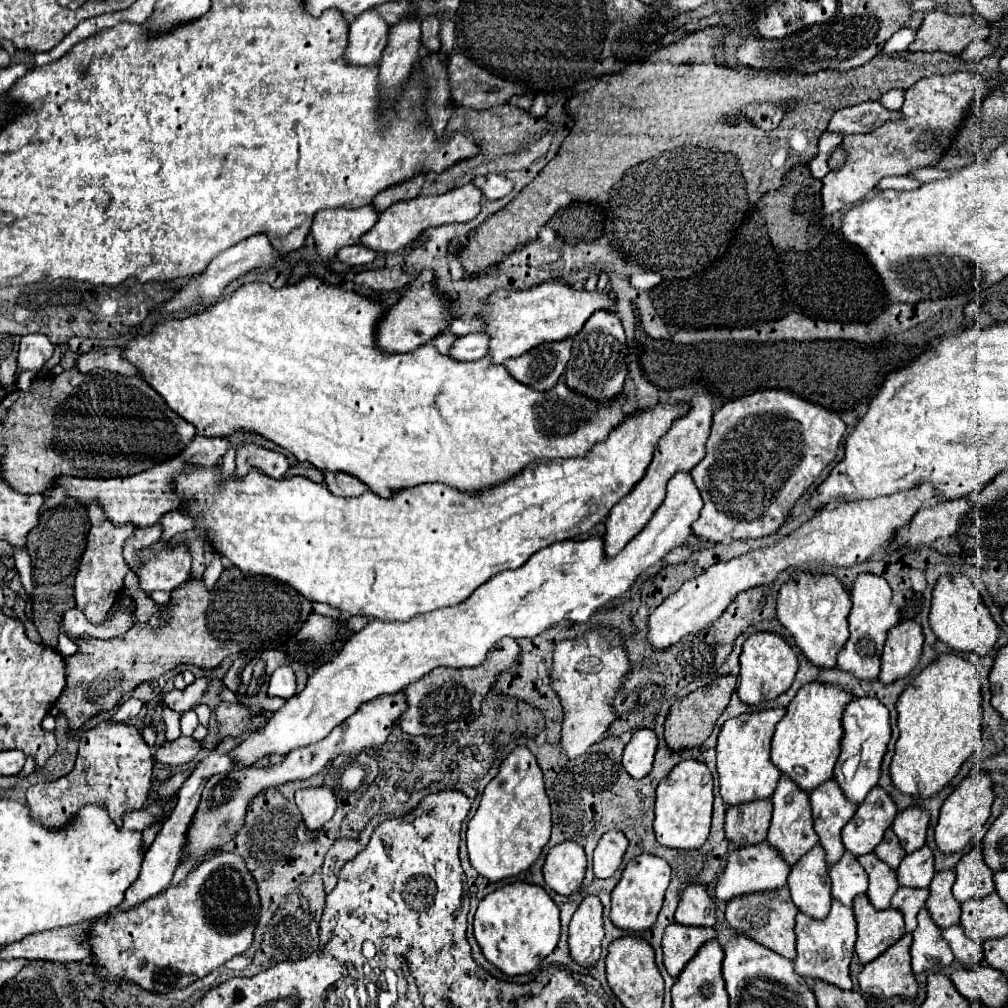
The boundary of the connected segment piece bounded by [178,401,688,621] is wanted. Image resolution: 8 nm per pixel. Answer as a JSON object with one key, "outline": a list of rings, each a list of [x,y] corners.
{"outline":[[[658,401],[652,409],[626,417],[584,457],[530,463],[516,477],[480,491],[462,491],[444,483],[424,483],[398,491],[390,499],[382,499],[372,491],[360,497],[336,497],[326,485],[318,485],[300,475],[272,479],[254,469],[242,479],[232,477],[220,483],[218,469],[184,465],[184,471],[178,475],[178,493],[186,501],[182,511],[190,511],[196,517],[196,529],[204,533],[206,543],[216,547],[222,557],[242,573],[282,579],[294,585],[294,589],[300,589],[310,601],[328,603],[342,613],[358,613],[368,619],[384,621],[410,621],[414,615],[458,605],[500,571],[514,571],[536,551],[580,535],[582,519],[584,533],[604,521],[614,503],[628,495],[644,477],[660,437],[670,429],[672,421],[684,417],[684,413],[688,413],[686,401]]]}

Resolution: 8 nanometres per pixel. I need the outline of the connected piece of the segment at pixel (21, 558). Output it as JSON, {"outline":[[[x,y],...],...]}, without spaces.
{"outline":[[[20,549],[20,551],[14,551],[14,559],[16,559],[16,571],[20,575],[20,583],[24,585],[28,597],[32,599],[34,597],[34,585],[32,585],[32,565],[30,565],[30,557],[28,557],[28,551],[26,549]]]}

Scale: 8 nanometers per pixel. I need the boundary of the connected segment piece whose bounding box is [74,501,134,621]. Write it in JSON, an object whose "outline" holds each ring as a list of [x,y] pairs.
{"outline":[[[96,501],[90,503],[88,515],[90,515],[92,529],[88,535],[82,563],[80,563],[80,571],[76,575],[74,593],[76,593],[76,607],[82,609],[82,613],[90,621],[102,621],[108,615],[108,611],[112,609],[112,605],[116,603],[116,593],[122,591],[124,577],[130,571],[122,557],[122,543],[134,531],[134,527],[130,523],[114,525],[112,521],[108,521],[104,511],[100,509],[100,503],[96,503]]]}

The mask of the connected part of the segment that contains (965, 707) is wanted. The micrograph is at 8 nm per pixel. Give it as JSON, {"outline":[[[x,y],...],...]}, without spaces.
{"outline":[[[956,653],[938,655],[924,667],[900,693],[896,711],[900,737],[896,741],[890,777],[902,793],[932,797],[958,773],[964,759],[982,749],[980,675],[968,659]]]}

